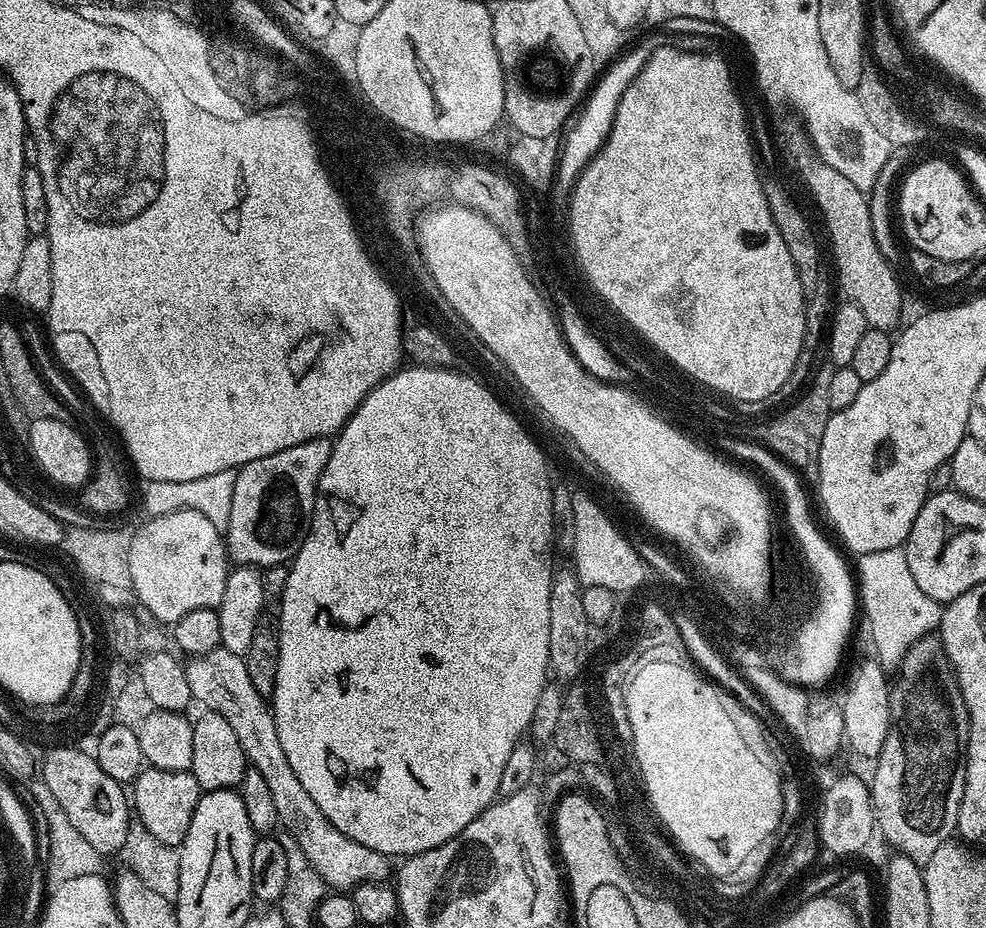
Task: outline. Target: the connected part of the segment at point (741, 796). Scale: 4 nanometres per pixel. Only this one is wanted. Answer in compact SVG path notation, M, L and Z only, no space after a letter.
M652 660L649 664L642 665L640 669L637 670L636 668L627 681L625 690L626 714L629 715L630 726L633 730L633 750L636 755L636 762L641 768L649 802L652 803L653 808L658 810L658 815L663 820L668 820L667 825L670 826L670 832L675 832L679 851L690 861L696 861L702 866L707 865L713 872L725 872L728 875L730 870L735 870L741 865L741 861L745 860L746 854L749 854L750 850L753 850L762 838L781 827L784 802L783 796L778 790L778 783L769 778L765 771L758 770L758 766L752 761L750 754L746 754L742 750L739 740L741 735L731 725L727 706L722 699L721 689L714 686L712 680L701 679L696 680L695 674L688 672L688 668L684 664L675 664L672 660Z

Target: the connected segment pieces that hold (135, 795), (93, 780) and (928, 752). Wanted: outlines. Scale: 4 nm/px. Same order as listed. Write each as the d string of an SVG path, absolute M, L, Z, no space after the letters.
M151 766L136 776L130 788L134 816L140 819L139 827L160 843L179 846L183 845L186 830L190 830L190 818L194 818L194 806L198 806L201 795L200 786L190 771L171 772Z
M52 748L41 762L38 776L48 785L54 797L58 798L71 825L101 857L108 858L111 852L120 854L125 851L125 845L130 840L130 800L126 795L125 785L106 774L91 751Z
M939 635L923 636L906 650L891 681L890 691L892 725L886 734L884 749L874 761L876 769L872 772L872 780L870 776L872 805L876 811L879 835L884 835L899 855L908 856L923 866L930 854L934 854L934 850L938 850L938 846L942 846L956 832L958 806L962 802L966 782L968 711Z

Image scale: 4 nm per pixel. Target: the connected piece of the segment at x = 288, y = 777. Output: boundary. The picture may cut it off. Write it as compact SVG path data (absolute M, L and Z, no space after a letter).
M218 647L201 656L191 657L186 664L186 682L190 682L193 701L197 705L200 703L201 709L216 711L230 722L247 756L247 763L255 772L262 774L271 791L279 827L284 827L283 831L292 836L298 846L302 846L302 854L310 858L310 866L318 870L329 889L351 890L359 884L379 884L389 879L389 857L370 850L370 846L362 846L362 842L354 842L354 838L346 838L346 834L337 830L326 814L318 810L314 798L310 798L302 781L294 775L294 769L286 758L286 750L282 750L269 701L254 690L254 682L250 682L242 656Z

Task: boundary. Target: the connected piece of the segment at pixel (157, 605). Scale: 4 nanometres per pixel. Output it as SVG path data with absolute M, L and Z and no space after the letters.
M178 510L174 514L162 514L161 516L153 516L145 519L145 524L135 529L133 541L130 542L130 584L131 591L134 593L135 599L140 600L140 604L153 616L156 620L161 620L165 626L171 626L178 622L178 618L182 618L182 614L190 614L190 610L202 610L203 608L219 608L222 602L222 594L226 591L226 578L230 571L230 557L226 551L225 537L210 522L210 518L198 514L198 510Z

